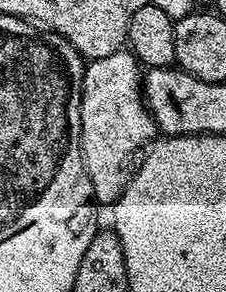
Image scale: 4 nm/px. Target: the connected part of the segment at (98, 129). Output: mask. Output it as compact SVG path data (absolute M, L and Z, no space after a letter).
M129 49L91 59L85 64L80 101L80 141L82 164L88 173L88 181L92 181L95 204L118 202L146 160L145 154L134 154L138 150L141 152L155 138L154 119L146 109L142 94L143 78L143 68Z

